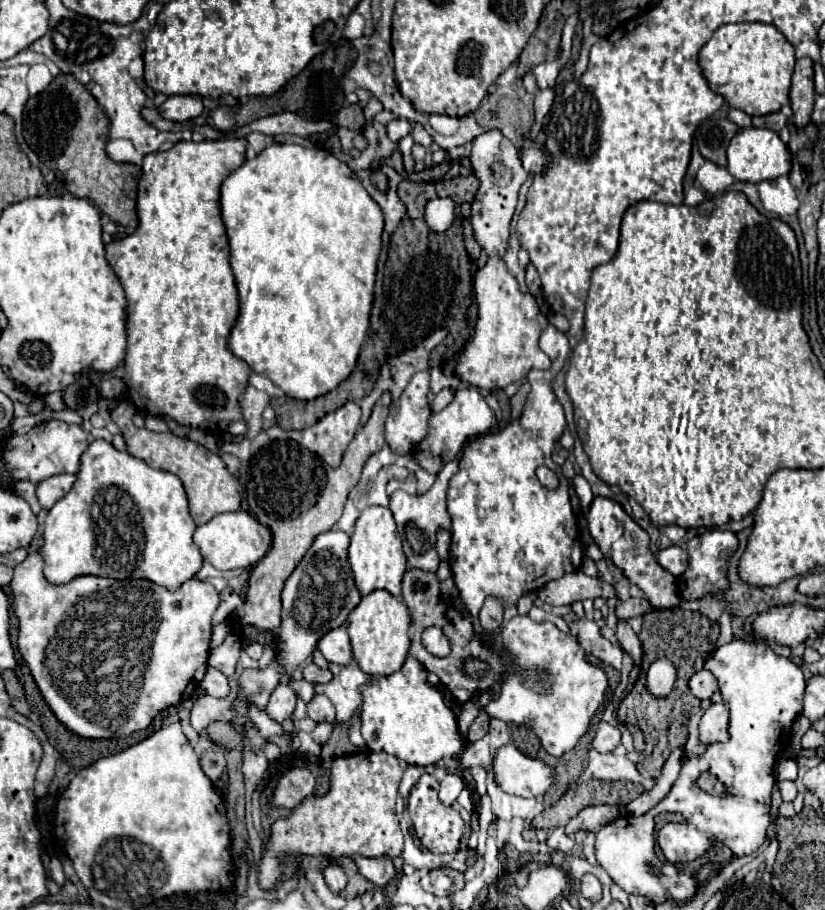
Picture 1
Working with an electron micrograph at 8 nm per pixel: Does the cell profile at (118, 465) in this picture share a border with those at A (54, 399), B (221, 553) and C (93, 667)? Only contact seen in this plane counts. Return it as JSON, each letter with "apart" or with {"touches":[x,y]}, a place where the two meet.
{"A":"apart","B":{"touches":[196,544]},"C":{"touches":[105,576]}}

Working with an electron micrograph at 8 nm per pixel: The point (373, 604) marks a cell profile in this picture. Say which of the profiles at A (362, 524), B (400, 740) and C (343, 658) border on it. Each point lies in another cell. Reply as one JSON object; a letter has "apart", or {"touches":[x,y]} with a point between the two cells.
{"A":{"touches":[384,590]},"B":{"touches":[393,672]},"C":{"touches":[349,641]}}

